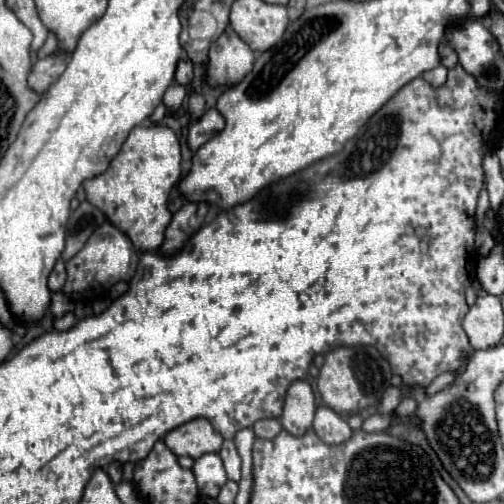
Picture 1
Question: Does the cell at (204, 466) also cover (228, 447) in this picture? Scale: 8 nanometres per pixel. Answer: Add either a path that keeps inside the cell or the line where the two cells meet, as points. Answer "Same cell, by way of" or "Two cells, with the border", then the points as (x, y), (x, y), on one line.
Two cells, with the border (218, 452), (218, 454), (221, 456), (221, 459), (223, 460), (228, 480)

